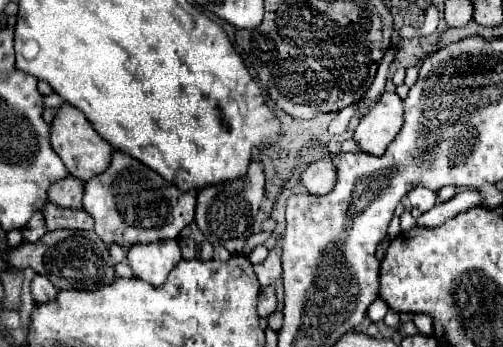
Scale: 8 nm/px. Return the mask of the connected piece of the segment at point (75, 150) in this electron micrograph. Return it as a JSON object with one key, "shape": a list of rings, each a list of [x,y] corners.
{"shape":[[[65,104],[59,108],[59,114],[51,126],[51,144],[53,144],[53,150],[59,154],[59,158],[63,160],[69,174],[83,182],[105,172],[105,168],[109,166],[109,160],[111,160],[111,154],[113,154],[113,148],[93,130],[93,126],[85,118],[85,114],[79,112],[77,108],[73,108],[71,104]]]}

